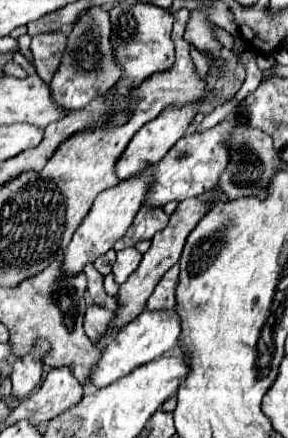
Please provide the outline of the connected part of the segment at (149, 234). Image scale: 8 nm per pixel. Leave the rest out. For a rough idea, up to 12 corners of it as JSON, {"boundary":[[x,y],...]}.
{"boundary":[[143,205],[129,231],[113,245],[115,251],[153,239],[165,229],[169,215]]}

